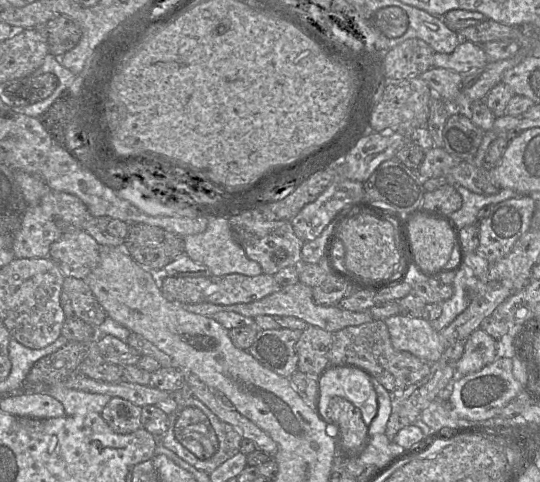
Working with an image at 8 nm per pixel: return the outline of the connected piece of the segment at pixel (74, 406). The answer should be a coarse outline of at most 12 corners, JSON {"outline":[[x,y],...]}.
{"outline":[[53,386],[65,415],[102,413],[111,396]]}

